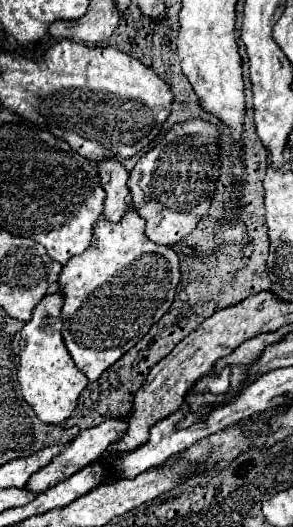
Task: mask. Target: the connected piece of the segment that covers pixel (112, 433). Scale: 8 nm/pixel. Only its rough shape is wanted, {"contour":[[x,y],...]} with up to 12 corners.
{"contour":[[125,418],[83,432],[25,488],[41,494],[117,442]]}

